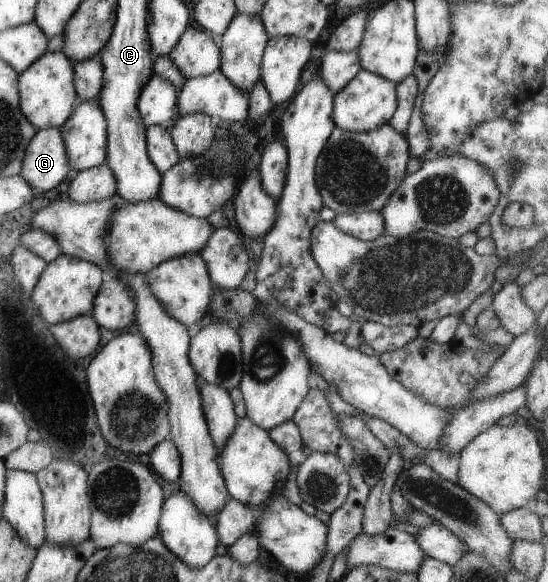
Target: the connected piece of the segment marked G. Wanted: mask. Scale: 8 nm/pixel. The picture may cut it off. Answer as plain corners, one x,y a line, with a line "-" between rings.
57,127
39,129
26,144
18,175
35,190
50,190
71,174

